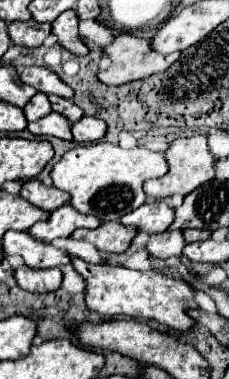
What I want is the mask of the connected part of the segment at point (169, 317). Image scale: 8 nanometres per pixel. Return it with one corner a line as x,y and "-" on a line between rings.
72,258
74,270
80,272
88,286
86,286
86,304
90,310
96,310
104,316
132,316
132,318
148,318
160,324
166,324
178,332
188,332
196,322
188,316
188,310
198,308
194,302
194,288
178,278
170,278
162,272
140,272
128,270
122,266
110,264
88,264
80,258

